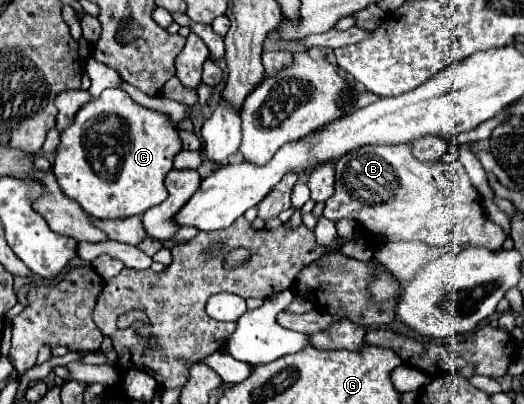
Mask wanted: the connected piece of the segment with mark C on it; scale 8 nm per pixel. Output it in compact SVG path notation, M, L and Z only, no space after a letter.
M107 88L99 98L91 98L81 106L73 124L61 132L53 174L63 192L73 198L89 216L95 218L127 218L143 214L147 208L161 204L167 198L165 176L173 168L173 158L181 152L181 140L171 118L163 112L139 106L125 90Z

